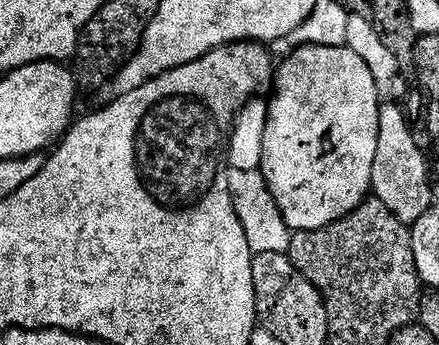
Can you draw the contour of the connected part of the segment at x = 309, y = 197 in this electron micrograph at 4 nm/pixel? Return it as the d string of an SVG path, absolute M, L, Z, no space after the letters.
M309 46L290 52L279 61L274 80L275 76L276 97L271 97L270 100L259 171L264 173L266 186L286 226L292 229L293 233L313 232L349 216L369 195L374 154L378 154L381 89L374 74L366 70L366 62L362 62L362 58L358 58L358 54L351 52L347 46Z

